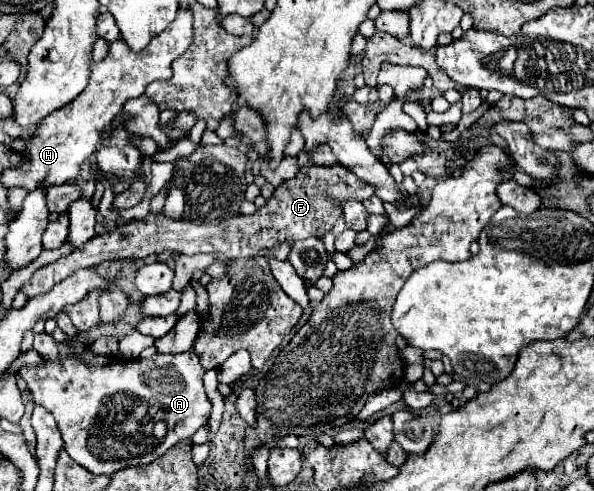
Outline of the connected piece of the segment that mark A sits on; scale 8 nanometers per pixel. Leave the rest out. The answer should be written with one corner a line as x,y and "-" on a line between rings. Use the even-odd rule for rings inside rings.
35,334
33,348
45,358
43,366
25,366
19,370
21,378
27,382
29,392
35,404
45,406
55,416
59,432
65,442
65,452
81,466
85,466
93,474
113,474
125,466
139,466
149,464
175,446
183,438
191,438
209,418
211,402
203,390
203,374
205,368
193,352
185,354
153,354
151,358
135,358
135,360
121,360
121,358
107,358
87,352
87,348
79,342
63,342
57,344
49,334
-
105,396
141,396
141,432
133,430
131,434
115,432
113,426
107,422

